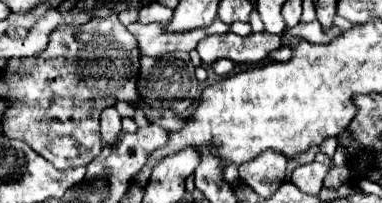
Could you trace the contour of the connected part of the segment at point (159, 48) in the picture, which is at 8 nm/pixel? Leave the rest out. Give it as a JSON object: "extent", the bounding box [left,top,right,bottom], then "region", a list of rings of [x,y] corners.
{"extent":[127,19,229,55],"region":[[[215,19],[211,27],[205,27],[203,31],[187,31],[187,35],[163,35],[163,23],[131,23],[127,25],[127,31],[135,35],[139,53],[141,55],[167,55],[173,51],[191,51],[197,47],[197,43],[213,33],[227,33],[229,25]]]}

